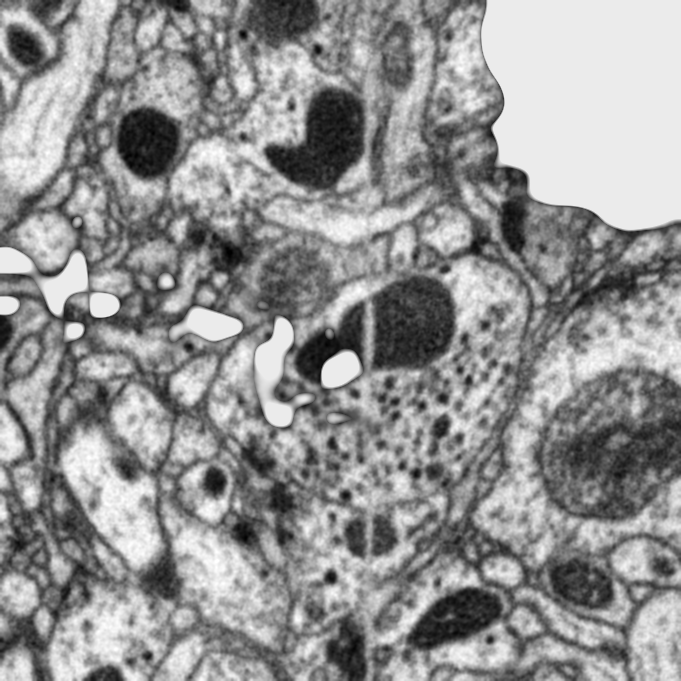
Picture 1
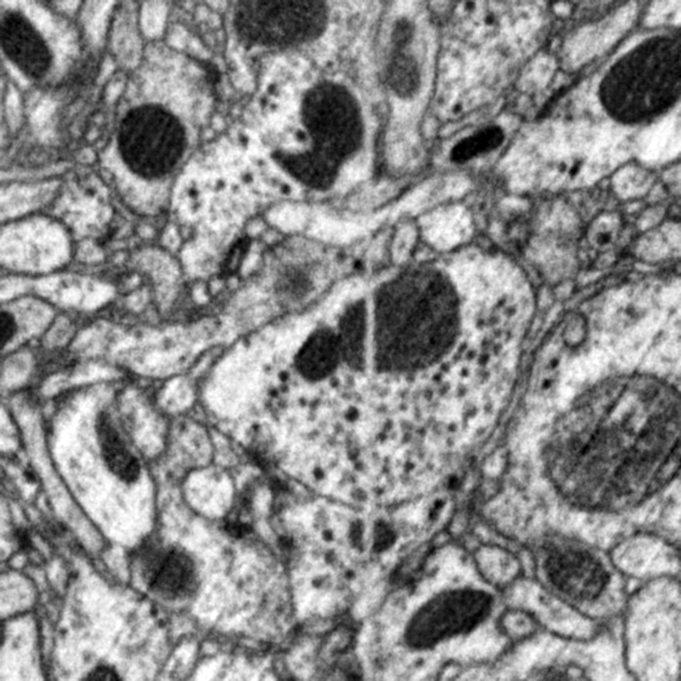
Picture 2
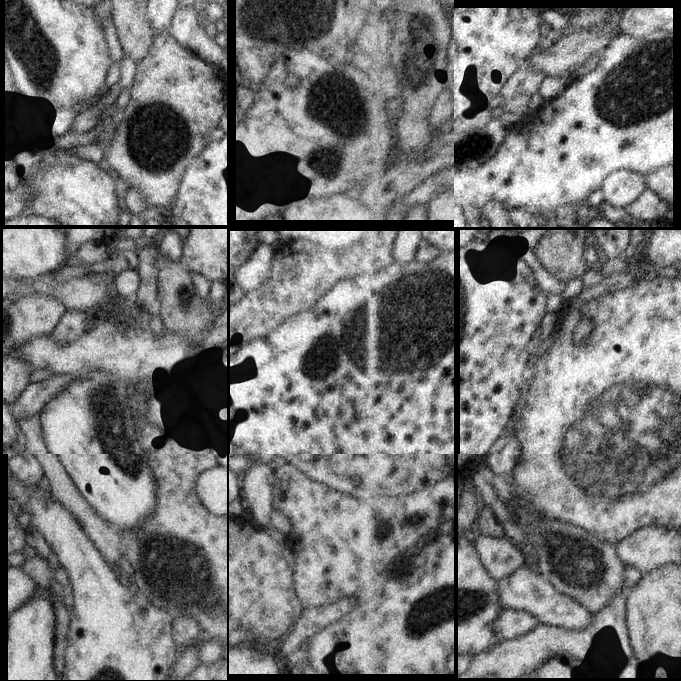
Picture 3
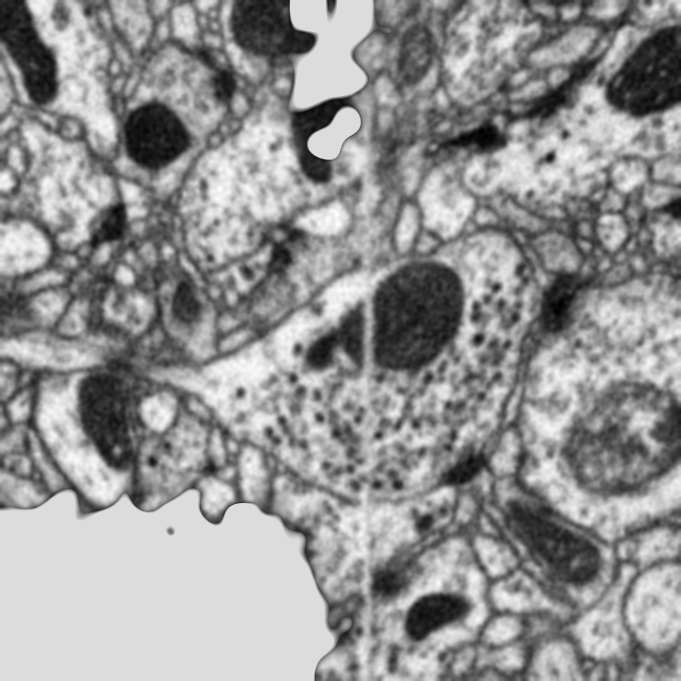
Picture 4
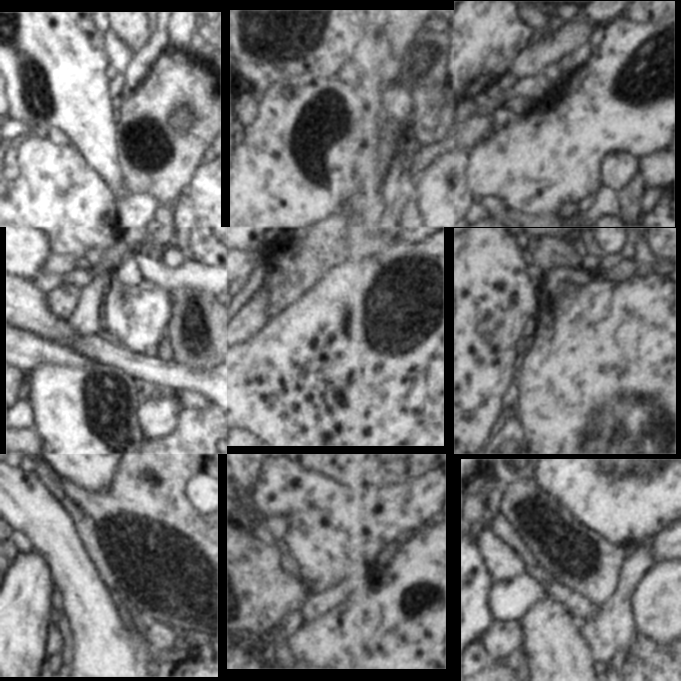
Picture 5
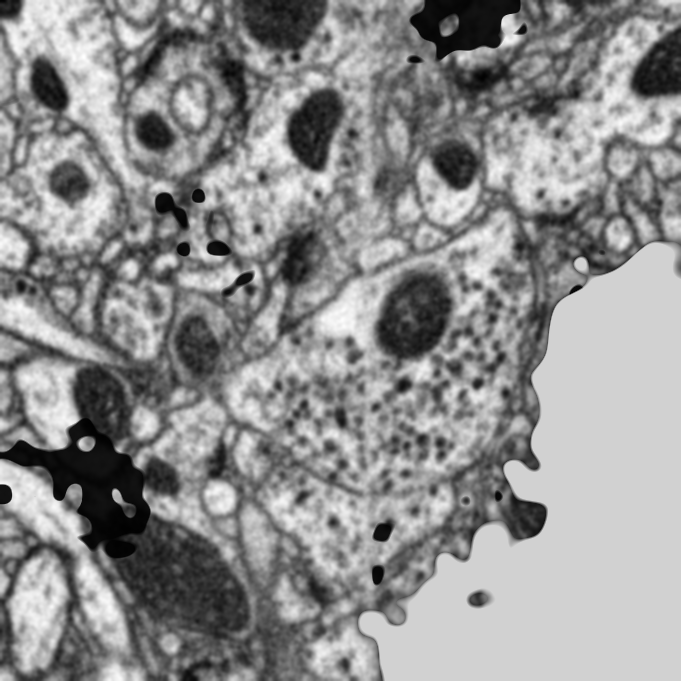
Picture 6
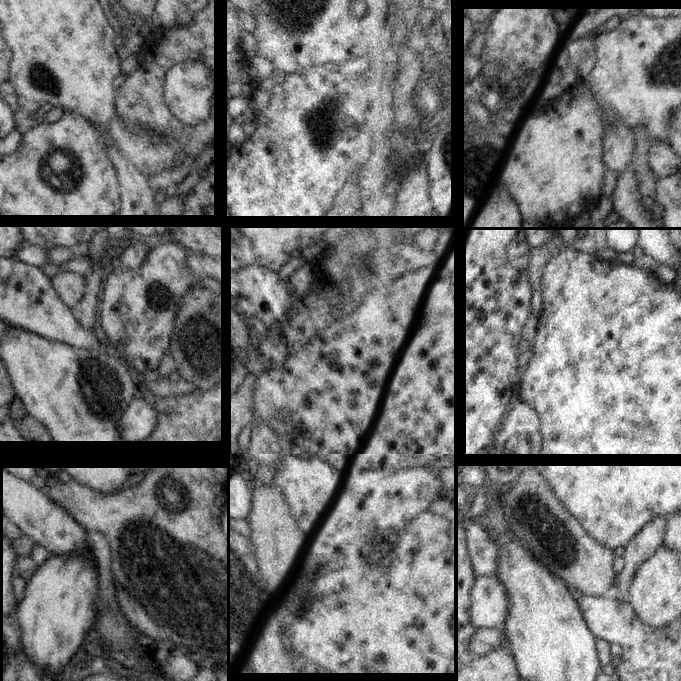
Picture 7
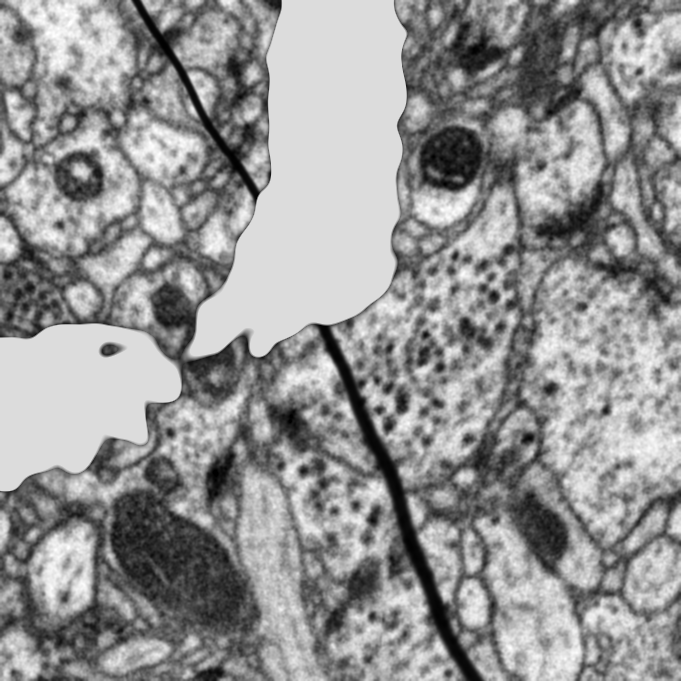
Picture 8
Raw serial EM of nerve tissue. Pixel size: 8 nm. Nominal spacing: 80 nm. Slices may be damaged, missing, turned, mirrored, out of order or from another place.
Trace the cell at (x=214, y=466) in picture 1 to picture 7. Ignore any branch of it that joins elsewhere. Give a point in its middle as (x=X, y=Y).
(x=235, y=495)

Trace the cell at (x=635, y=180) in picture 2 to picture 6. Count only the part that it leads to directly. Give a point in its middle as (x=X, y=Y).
(x=624, y=159)

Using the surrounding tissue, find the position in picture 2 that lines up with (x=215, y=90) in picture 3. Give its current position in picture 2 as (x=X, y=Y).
(x=211, y=93)

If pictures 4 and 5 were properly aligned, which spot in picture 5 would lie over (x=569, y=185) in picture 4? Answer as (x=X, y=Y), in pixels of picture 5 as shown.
(x=562, y=186)

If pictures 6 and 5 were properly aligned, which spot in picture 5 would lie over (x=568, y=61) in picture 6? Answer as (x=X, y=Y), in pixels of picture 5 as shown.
(x=561, y=62)

